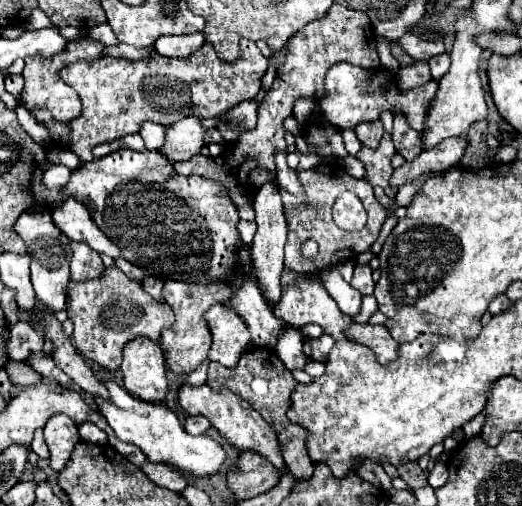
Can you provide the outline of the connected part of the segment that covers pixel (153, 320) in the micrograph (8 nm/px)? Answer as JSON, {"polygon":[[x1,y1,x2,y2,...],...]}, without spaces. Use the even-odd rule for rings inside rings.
{"polygon":[[110,266,96,280,70,282,70,306,68,318,74,322,72,342,76,350,100,364,106,370,118,370,122,360,122,348,136,336,148,336,160,342,160,330,172,326,174,314,166,302,156,302,140,288,140,280,128,278,120,268]]}

